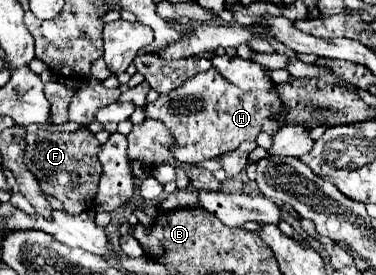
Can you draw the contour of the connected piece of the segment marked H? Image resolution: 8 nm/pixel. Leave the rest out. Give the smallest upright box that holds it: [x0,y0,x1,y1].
[147,68,287,164]

